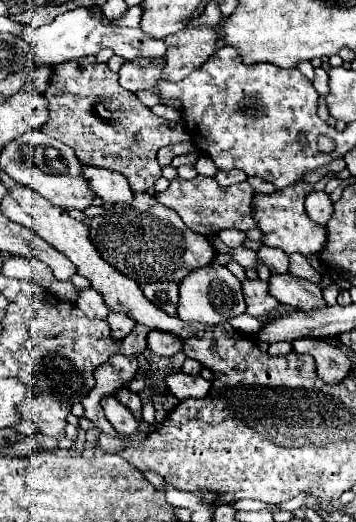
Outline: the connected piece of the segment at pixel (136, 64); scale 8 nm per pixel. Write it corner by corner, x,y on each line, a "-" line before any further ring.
128,60
120,68
120,84
130,90
138,92
144,88
152,88
162,78
162,68
166,66
164,60

